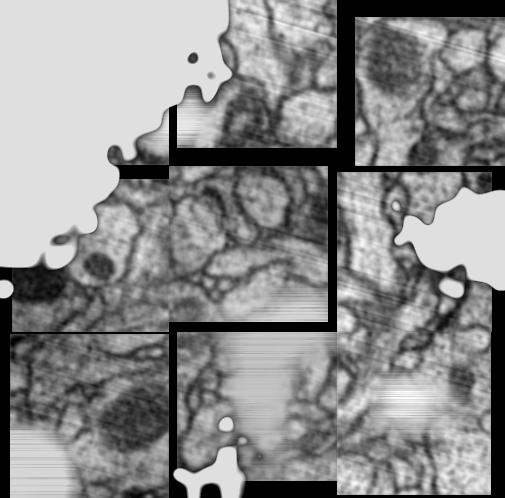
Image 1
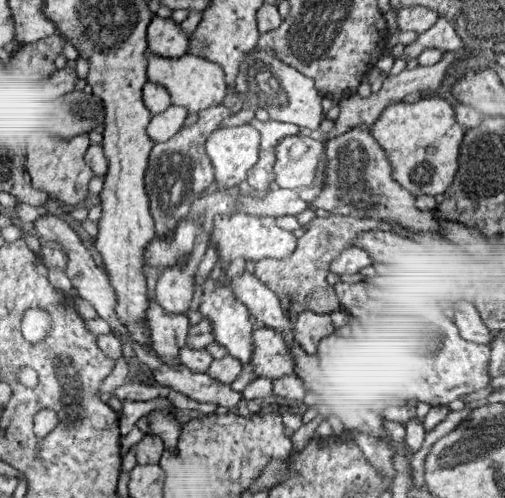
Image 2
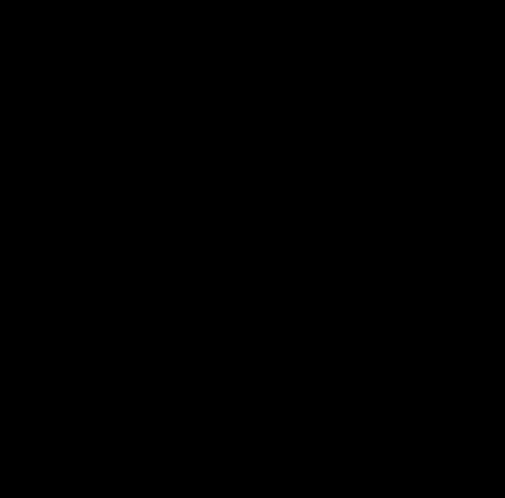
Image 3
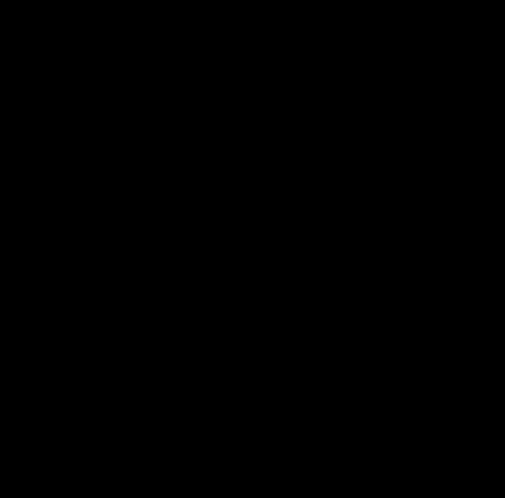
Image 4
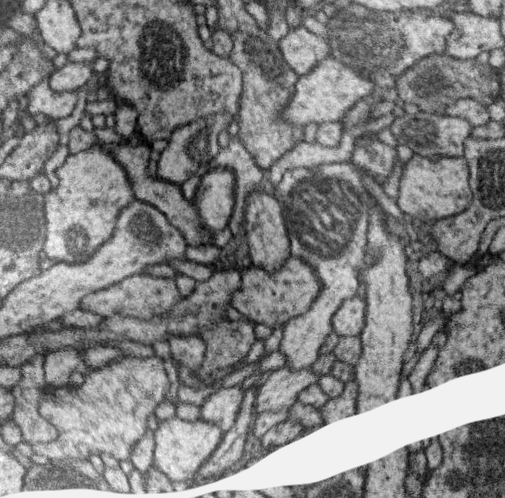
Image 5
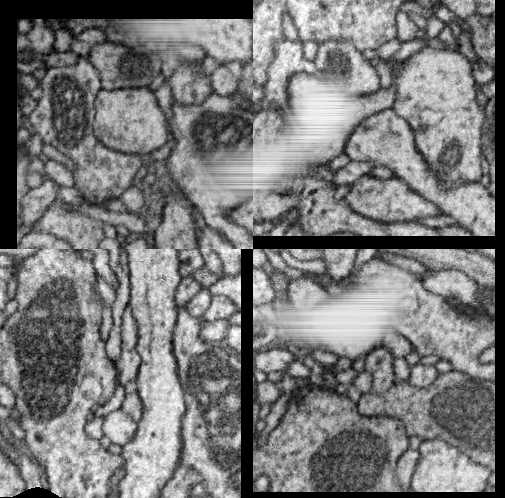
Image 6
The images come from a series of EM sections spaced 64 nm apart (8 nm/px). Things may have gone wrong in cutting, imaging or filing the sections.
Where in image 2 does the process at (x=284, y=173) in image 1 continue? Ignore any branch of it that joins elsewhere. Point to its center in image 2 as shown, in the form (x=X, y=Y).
(x=243, y=117)

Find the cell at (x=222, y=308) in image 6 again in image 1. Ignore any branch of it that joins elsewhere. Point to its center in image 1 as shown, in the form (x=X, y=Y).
(x=336, y=401)

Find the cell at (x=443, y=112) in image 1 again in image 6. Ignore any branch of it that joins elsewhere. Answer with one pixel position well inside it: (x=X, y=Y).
(x=82, y=44)

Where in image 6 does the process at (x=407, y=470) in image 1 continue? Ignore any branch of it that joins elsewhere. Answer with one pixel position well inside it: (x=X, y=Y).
(x=131, y=406)

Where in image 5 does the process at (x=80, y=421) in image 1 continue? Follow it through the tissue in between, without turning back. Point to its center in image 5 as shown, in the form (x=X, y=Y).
(x=58, y=366)

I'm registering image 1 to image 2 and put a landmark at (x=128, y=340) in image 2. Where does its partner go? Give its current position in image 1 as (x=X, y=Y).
(x=393, y=354)

